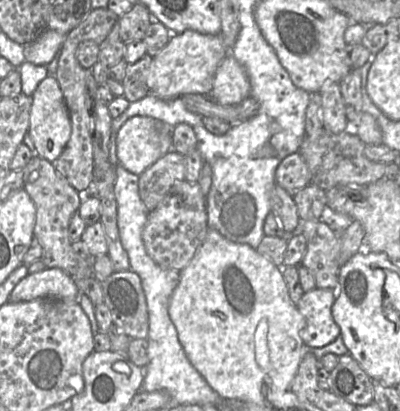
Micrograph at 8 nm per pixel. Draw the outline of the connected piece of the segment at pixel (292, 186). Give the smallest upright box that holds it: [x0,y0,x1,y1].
[275,152,311,196]

